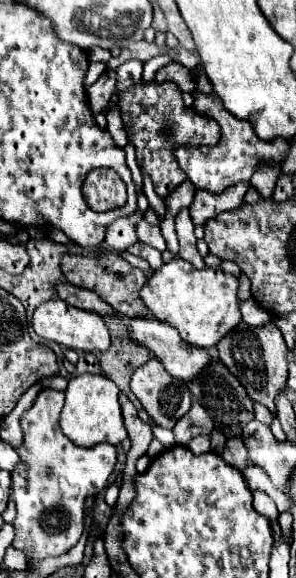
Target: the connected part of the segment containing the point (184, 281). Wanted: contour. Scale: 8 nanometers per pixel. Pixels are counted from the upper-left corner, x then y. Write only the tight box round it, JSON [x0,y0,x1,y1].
[141,257,241,349]

